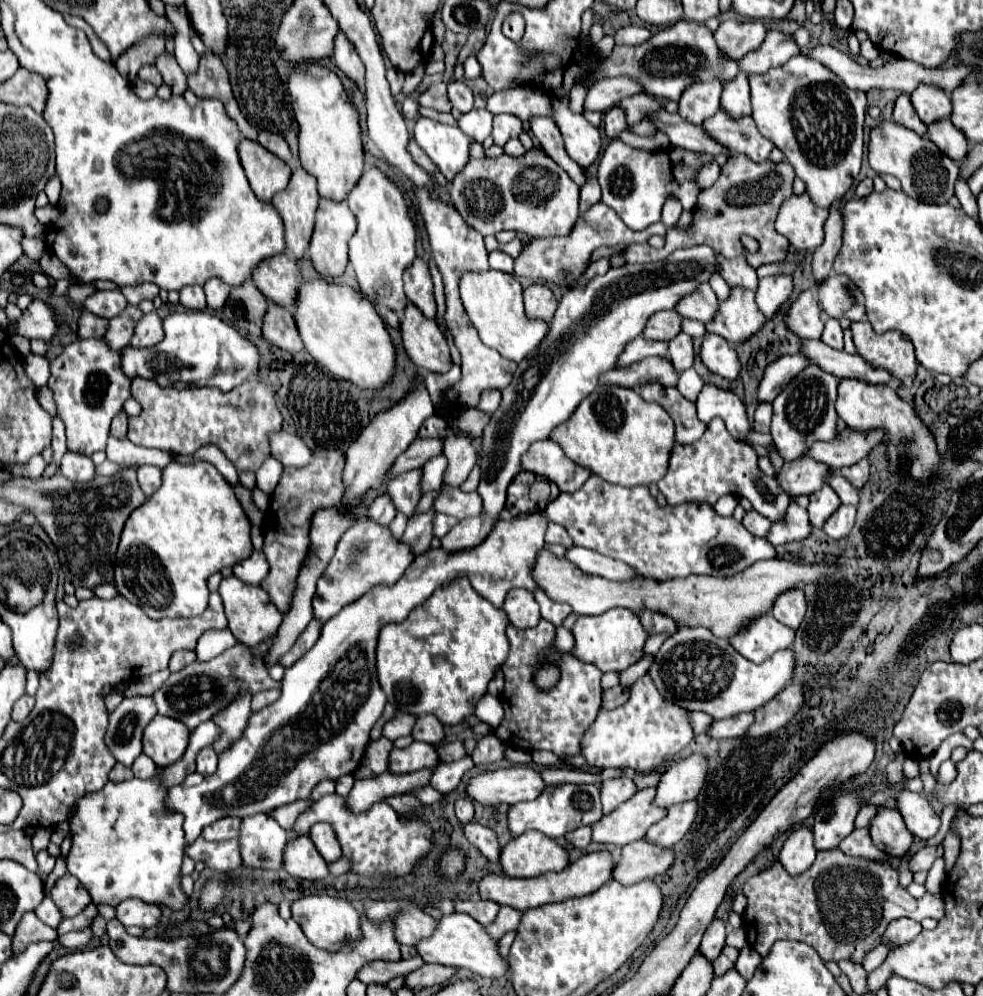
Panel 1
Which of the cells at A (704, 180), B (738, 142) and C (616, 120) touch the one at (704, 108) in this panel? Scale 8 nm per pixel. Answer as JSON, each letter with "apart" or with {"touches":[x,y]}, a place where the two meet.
{"A":"apart","B":{"touches":[709,115]},"C":"apart"}

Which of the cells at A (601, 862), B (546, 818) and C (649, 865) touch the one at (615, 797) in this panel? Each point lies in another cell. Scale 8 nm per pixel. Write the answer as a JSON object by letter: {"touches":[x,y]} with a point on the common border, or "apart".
{"A":"apart","B":{"touches":[600,798]},"C":"apart"}

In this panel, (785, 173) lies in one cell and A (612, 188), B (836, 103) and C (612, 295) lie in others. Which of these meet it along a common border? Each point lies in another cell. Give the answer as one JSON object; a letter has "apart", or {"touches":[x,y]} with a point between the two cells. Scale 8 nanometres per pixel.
{"A":{"touches":[695,200]},"B":{"touches":[792,166]},"C":{"touches":[672,252]}}

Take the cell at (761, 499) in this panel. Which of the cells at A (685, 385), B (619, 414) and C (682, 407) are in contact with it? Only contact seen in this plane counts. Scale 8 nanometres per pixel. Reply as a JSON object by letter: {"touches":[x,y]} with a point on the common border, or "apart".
{"A":"apart","B":{"touches":[667,463]},"C":{"touches":[695,440]}}

